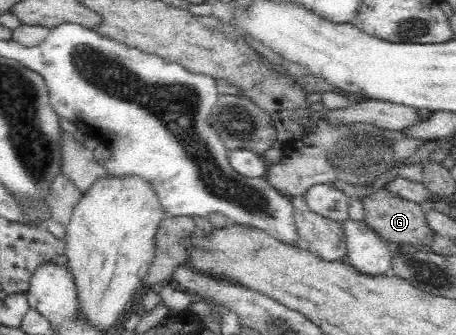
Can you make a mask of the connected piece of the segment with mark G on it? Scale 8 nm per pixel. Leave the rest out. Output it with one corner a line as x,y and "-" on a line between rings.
382,188
362,198
363,208
365,209
365,221
372,227
381,238
393,245
415,245
421,247
431,245
436,233
429,227
425,210
422,205
415,204
413,201
405,200
390,193
387,188

